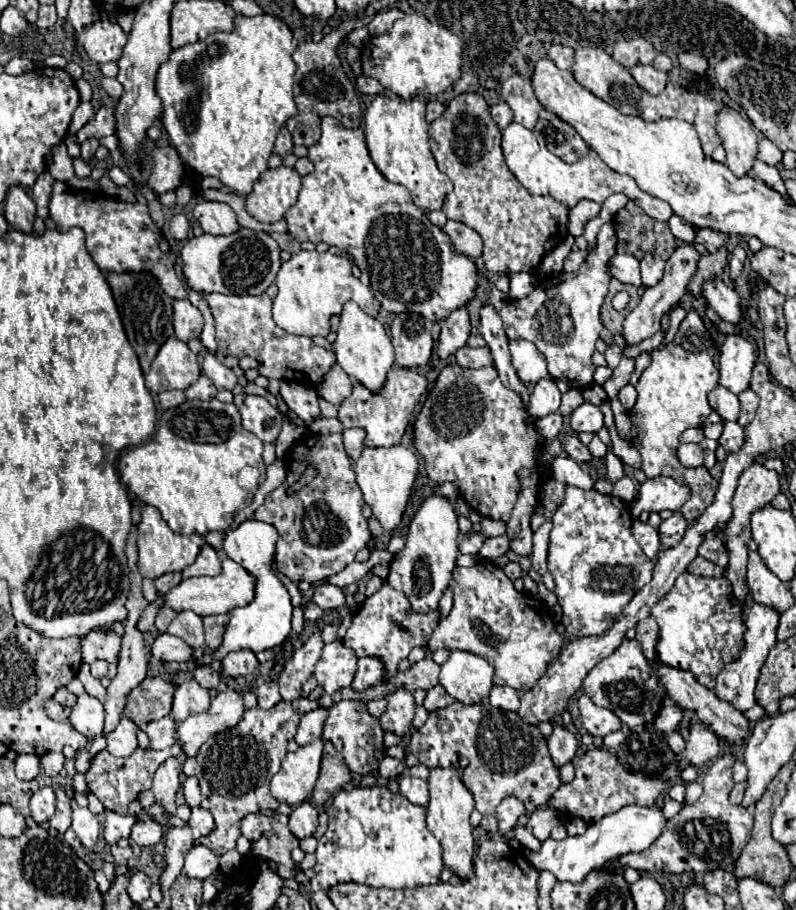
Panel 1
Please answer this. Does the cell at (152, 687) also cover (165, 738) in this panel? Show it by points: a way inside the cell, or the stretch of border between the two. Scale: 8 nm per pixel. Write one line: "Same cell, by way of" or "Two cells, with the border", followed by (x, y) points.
Two cells, with the border (143, 727), (146, 726), (149, 722), (161, 720), (161, 718), (170, 715)

